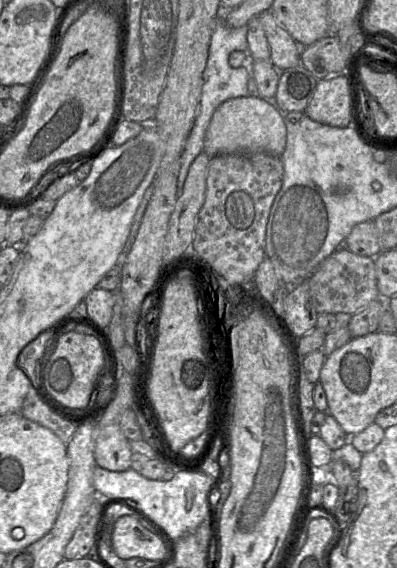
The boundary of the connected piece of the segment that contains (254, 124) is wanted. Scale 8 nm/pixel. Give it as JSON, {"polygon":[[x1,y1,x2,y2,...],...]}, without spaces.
{"polygon":[[237,97,223,102,214,112,206,131,203,152,210,158,229,153,268,153,281,157,287,143,287,128,274,99]]}

